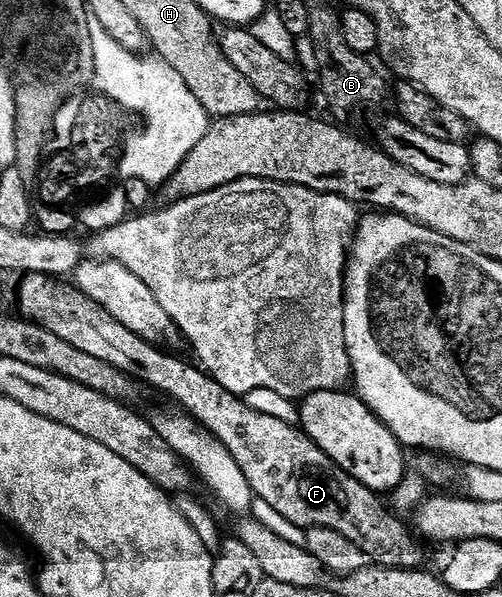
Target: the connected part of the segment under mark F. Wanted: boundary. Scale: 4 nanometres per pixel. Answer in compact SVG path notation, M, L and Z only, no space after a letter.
M27 274L21 279L22 282L18 286L18 306L21 317L25 318L27 322L35 322L37 326L44 327L48 332L56 332L56 336L60 336L60 340L68 340L68 344L72 344L72 348L80 348L80 352L88 352L88 356L96 356L96 360L104 360L104 364L112 364L116 368L120 368L120 372L129 374L130 377L138 379L143 387L149 388L151 386L154 390L159 390L162 394L167 394L170 398L175 398L180 405L183 406L185 413L193 418L200 426L209 430L213 434L216 441L224 444L224 448L228 448L228 452L232 452L232 460L236 460L236 464L240 464L240 472L244 472L244 476L248 480L248 484L254 490L254 497L264 500L265 503L272 504L277 512L280 512L285 519L290 520L292 524L298 525L302 530L331 530L332 532L340 532L340 536L344 536L348 540L352 540L356 544L356 548L360 548L365 552L367 559L371 563L387 566L390 570L421 570L427 565L426 554L422 551L423 543L420 541L419 535L413 529L410 530L405 526L403 519L395 514L389 505L386 506L381 502L379 495L375 491L368 489L364 484L360 484L360 480L353 478L348 472L344 472L344 468L340 468L332 461L322 449L318 447L315 442L307 436L306 431L299 428L293 422L285 422L284 420L276 420L276 416L264 416L264 412L256 412L251 406L246 403L245 397L228 392L228 388L220 385L215 378L211 378L205 370L199 368L193 361L185 362L182 358L177 358L174 354L169 354L168 351L162 350L166 348L159 348L155 343L144 340L140 336L136 336L136 332L128 332L128 328L124 328L124 324L120 324L109 314L108 311L103 310L102 307L94 303L88 295L85 295L82 290L74 284L66 280L59 280L57 277L48 274Z

